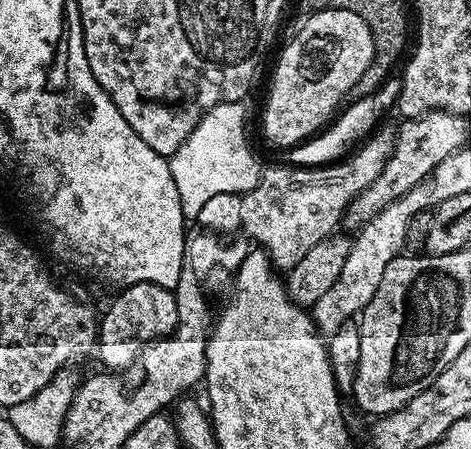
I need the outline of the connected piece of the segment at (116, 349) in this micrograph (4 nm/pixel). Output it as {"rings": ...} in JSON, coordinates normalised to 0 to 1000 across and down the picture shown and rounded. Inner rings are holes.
{"rings":[[[289,630],[270,635],[259,653],[225,688],[225,699],[214,699],[208,726],[208,755],[204,762],[204,795],[219,804],[223,820],[234,826],[265,826],[285,811],[293,784],[318,759],[333,759],[340,751],[357,751],[378,717],[378,686],[374,666],[363,646],[340,639],[331,630]]]}

